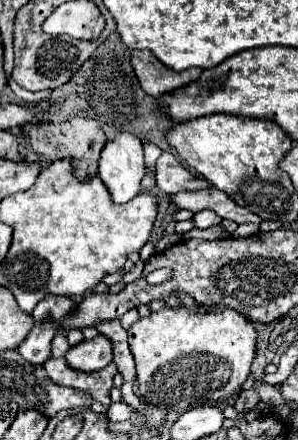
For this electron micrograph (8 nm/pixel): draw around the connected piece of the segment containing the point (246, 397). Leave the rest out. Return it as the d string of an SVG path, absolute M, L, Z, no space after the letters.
M255 388L243 390L243 392L237 396L237 400L235 400L235 410L237 410L237 412L249 412L249 410L253 410L257 404L259 404L259 394L257 394L257 390L255 390Z

